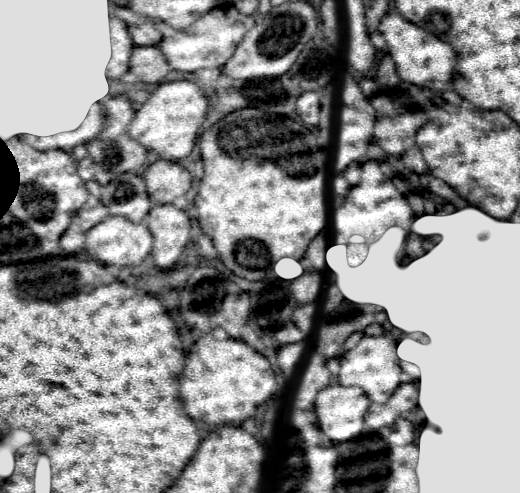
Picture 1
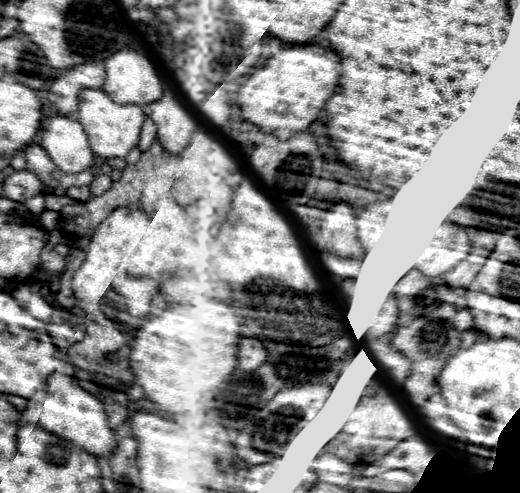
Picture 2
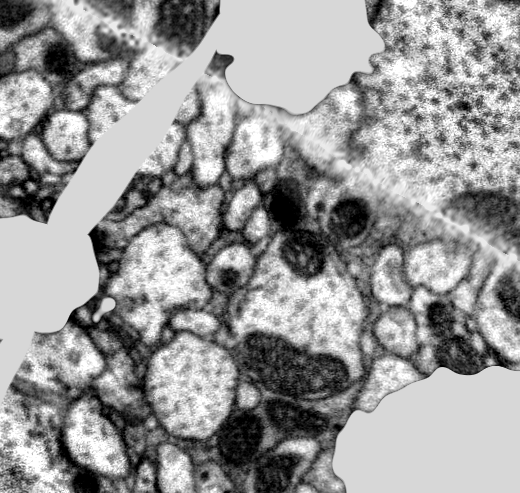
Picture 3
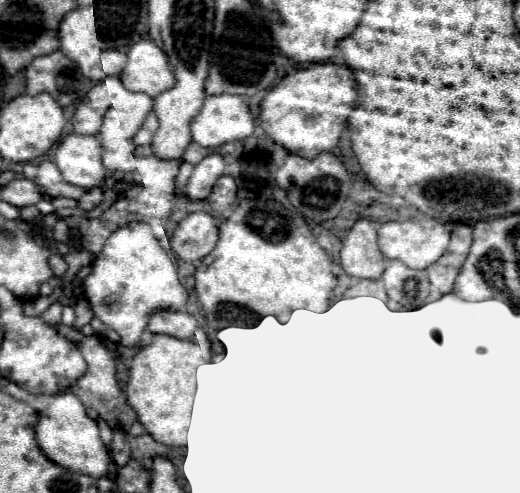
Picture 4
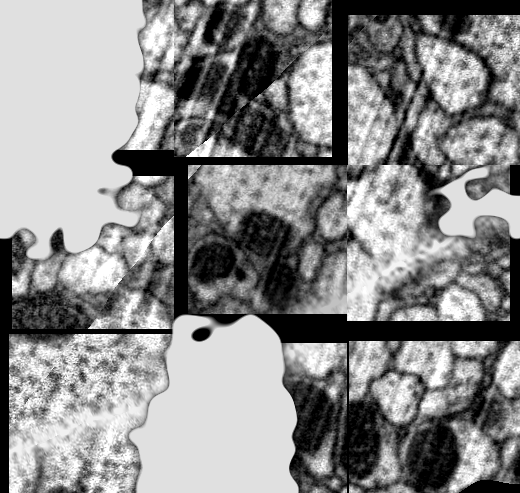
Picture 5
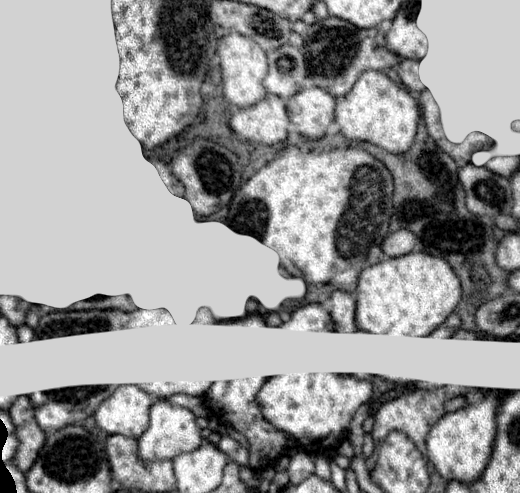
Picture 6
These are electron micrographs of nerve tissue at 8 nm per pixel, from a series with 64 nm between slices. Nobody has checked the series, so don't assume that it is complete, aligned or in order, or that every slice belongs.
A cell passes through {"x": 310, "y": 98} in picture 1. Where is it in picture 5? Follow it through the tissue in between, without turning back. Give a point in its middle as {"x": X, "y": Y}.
{"x": 275, "y": 95}

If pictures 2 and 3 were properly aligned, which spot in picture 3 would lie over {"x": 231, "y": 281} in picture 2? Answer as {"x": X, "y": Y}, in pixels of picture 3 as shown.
{"x": 240, "y": 333}

